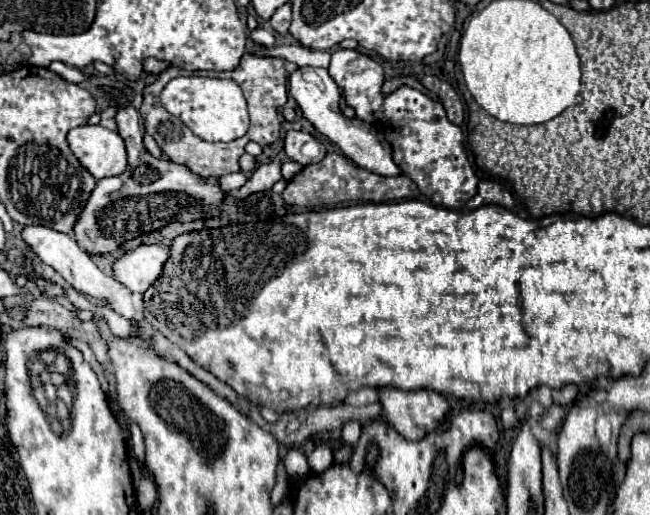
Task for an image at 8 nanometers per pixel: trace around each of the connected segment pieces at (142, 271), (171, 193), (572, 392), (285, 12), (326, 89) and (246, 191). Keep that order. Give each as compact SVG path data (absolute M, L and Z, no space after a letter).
M140 245L116 259L112 269L124 287L132 293L144 293L162 275L168 257L170 249L164 245Z
M120 99L120 111L116 115L116 121L118 121L118 133L122 135L122 139L126 143L128 169L118 177L100 179L96 183L96 189L90 193L90 199L88 199L86 207L82 209L78 223L74 223L74 227L72 227L76 243L82 247L82 251L86 251L90 255L114 255L116 251L124 249L122 245L126 241L138 239L144 233L158 231L158 229L166 227L168 223L174 223L174 221L190 223L190 221L198 221L198 219L218 219L220 217L220 205L224 201L224 191L220 189L218 177L206 177L204 179L204 177L192 173L184 165L178 165L166 157L156 159L154 155L150 155L142 143L140 113L130 103L126 103L124 99Z
M566 385L562 389L552 391L552 399L554 399L554 403L566 407L566 405L570 405L576 399L576 393L578 393L578 387L576 385Z
M290 3L282 5L270 19L270 25L274 27L276 33L280 35L286 35L288 33L288 27L290 27L290 21L292 21L292 11L290 11Z
M300 67L290 75L290 93L296 99L296 103L300 105L304 117L324 135L328 137L332 143L336 143L342 153L352 159L358 167L382 175L382 177L394 177L400 175L400 167L394 163L392 159L392 149L386 143L384 145L384 137L378 129L374 129L374 125L362 121L362 119L348 119L344 117L344 113L340 111L340 93L338 93L338 85L334 83L334 79L328 75L326 69L316 69L316 67Z
M270 163L270 165L258 165L250 177L250 181L244 183L244 187L238 189L236 197L238 199L246 199L248 195L254 195L254 193L260 193L260 191L268 191L272 189L272 185L276 181L280 181L282 175L280 175L280 163Z

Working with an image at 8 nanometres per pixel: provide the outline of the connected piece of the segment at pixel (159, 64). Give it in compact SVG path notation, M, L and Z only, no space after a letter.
M146 59L146 61L144 61L144 69L146 69L148 73L160 75L162 71L170 69L170 63L166 63L166 61L160 61L160 59Z

